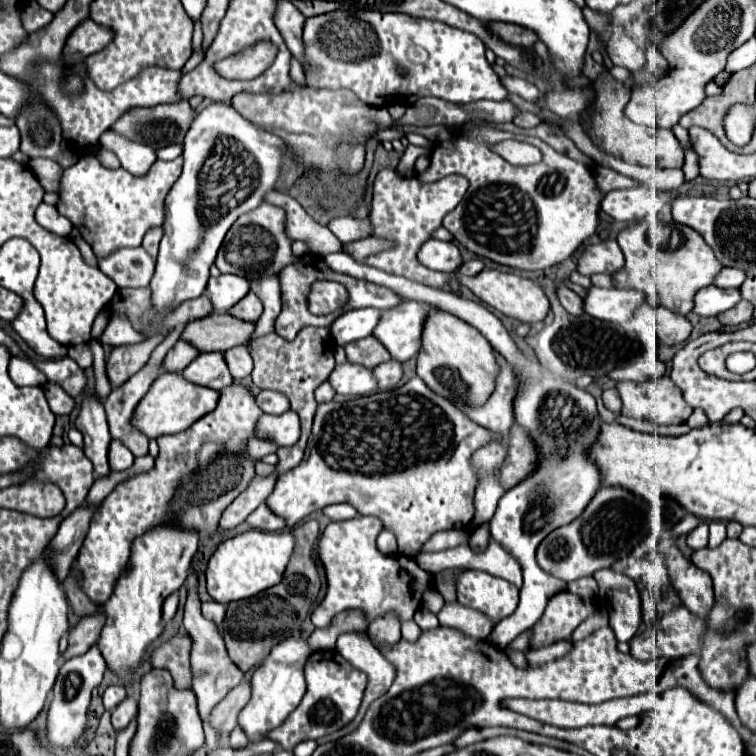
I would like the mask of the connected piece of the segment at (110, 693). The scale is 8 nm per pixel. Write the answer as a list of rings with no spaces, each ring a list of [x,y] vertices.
[[[122,684],[108,686],[106,692],[104,692],[104,706],[106,706],[106,710],[112,710],[114,706],[118,706],[118,702],[122,702],[122,696],[126,696],[126,688]]]

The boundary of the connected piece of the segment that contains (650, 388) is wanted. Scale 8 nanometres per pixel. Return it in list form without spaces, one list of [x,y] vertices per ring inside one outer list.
[[[668,376],[648,382],[616,382],[622,398],[622,414],[650,420],[654,424],[684,424],[692,406],[684,400],[682,390]]]

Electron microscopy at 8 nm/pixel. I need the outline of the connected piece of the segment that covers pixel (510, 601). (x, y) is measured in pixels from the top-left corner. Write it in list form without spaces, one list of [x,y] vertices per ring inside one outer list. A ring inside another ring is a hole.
[[[464,570],[456,588],[458,602],[486,612],[494,622],[510,616],[518,606],[518,588],[482,570]]]

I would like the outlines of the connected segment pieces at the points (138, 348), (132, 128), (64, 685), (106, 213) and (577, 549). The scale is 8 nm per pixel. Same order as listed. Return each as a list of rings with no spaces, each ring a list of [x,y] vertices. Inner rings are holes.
[[[150,338],[146,342],[140,342],[140,344],[122,344],[122,346],[116,346],[112,352],[110,352],[110,358],[108,358],[108,378],[112,382],[112,386],[120,386],[124,384],[132,374],[136,374],[150,358],[152,350],[156,348],[156,344],[160,342],[162,338]]]
[[[188,102],[158,104],[156,108],[130,108],[128,112],[122,114],[122,118],[118,118],[118,122],[112,124],[110,130],[124,138],[130,138],[132,142],[142,142],[156,150],[156,148],[164,148],[170,144],[182,144],[194,114],[196,112],[194,112],[194,108],[190,108]],[[156,136],[158,136],[158,144],[156,144]]]
[[[96,642],[90,646],[86,654],[70,658],[68,662],[62,664],[56,684],[54,684],[54,696],[50,702],[50,710],[48,710],[48,740],[50,740],[48,744],[50,746],[70,750],[82,738],[84,728],[86,728],[86,710],[90,704],[90,694],[92,694],[92,688],[100,686],[104,670],[106,670],[106,662]]]
[[[84,156],[66,168],[58,188],[58,212],[66,216],[92,246],[98,258],[106,258],[120,248],[136,248],[142,244],[150,228],[164,222],[164,198],[182,172],[182,158],[170,162],[154,162],[144,176],[132,176],[124,168],[104,168],[96,156]]]
[[[600,488],[584,512],[566,526],[550,532],[538,546],[536,558],[544,572],[572,582],[592,576],[596,570],[610,568],[616,560],[628,556],[648,534],[648,504],[634,502],[634,494],[622,488]]]

